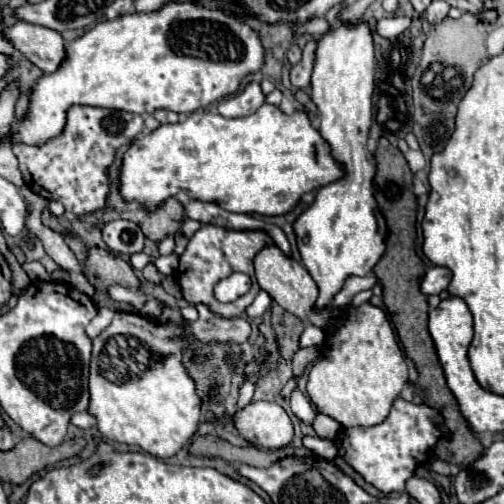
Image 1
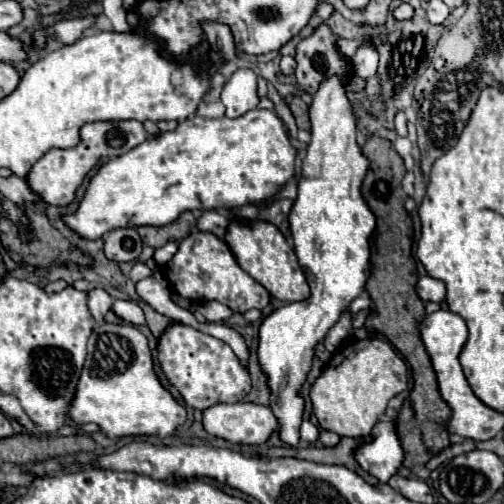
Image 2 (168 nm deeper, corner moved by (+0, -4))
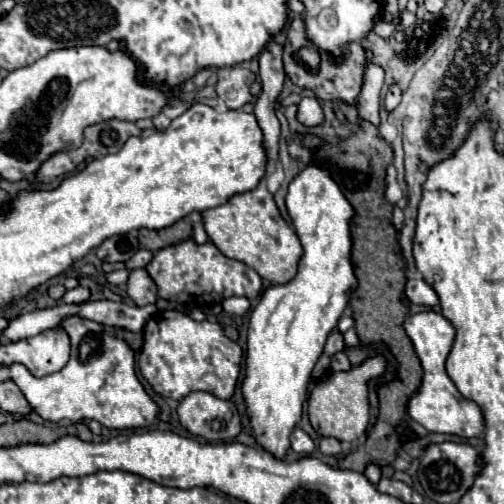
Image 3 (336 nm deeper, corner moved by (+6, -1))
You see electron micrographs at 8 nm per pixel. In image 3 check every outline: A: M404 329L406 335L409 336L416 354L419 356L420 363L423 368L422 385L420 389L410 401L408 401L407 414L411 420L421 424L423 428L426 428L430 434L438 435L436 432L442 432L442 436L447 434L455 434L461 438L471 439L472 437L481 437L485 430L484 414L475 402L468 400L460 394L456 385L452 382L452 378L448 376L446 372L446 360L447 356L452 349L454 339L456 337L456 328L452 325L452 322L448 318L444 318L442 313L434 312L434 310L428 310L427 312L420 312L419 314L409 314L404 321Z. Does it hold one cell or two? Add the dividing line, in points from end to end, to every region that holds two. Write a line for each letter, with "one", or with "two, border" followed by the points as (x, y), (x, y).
A: one

